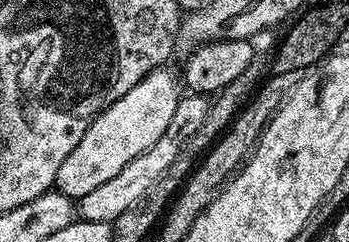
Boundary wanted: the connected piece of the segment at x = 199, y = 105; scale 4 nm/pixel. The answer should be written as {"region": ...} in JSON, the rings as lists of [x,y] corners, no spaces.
{"region":[[[187,93],[179,97],[176,112],[172,112],[172,121],[169,122],[168,128],[164,128],[160,140],[156,140],[156,144],[152,144],[148,152],[140,152],[136,160],[128,160],[128,164],[124,164],[124,168],[120,168],[120,172],[116,172],[112,180],[100,184],[94,191],[88,192],[88,196],[77,199],[77,217],[84,222],[114,223],[118,216],[123,215],[132,204],[136,204],[160,180],[164,172],[167,172],[172,160],[179,156],[181,150],[188,144],[188,140],[199,131],[200,124],[204,123],[204,118],[208,115],[210,104],[211,99],[200,94]]]}

